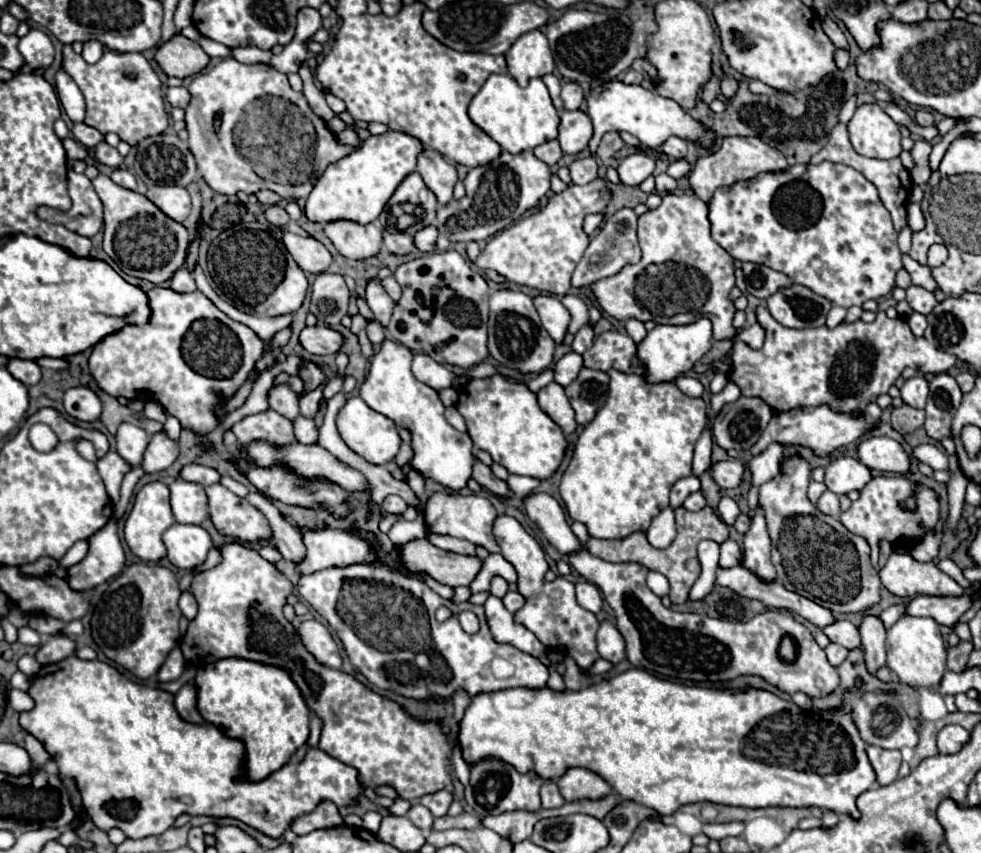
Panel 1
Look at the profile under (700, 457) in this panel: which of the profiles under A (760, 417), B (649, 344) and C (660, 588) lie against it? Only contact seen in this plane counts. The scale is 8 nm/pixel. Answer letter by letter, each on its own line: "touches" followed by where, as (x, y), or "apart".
A: touches (711, 433)
B: apart
C: apart

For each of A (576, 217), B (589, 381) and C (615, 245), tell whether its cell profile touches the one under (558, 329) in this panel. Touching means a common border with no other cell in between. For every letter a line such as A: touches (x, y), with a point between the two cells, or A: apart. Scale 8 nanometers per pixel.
A: touches (551, 294)
B: apart
C: apart

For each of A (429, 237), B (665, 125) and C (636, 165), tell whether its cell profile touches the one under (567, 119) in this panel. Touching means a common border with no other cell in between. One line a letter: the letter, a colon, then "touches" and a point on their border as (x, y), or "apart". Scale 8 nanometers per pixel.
A: apart
B: touches (592, 128)
C: apart

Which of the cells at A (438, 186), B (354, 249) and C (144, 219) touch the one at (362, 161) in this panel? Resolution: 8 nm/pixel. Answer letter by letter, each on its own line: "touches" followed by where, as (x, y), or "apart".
A: touches (417, 157)
B: touches (349, 220)
C: apart

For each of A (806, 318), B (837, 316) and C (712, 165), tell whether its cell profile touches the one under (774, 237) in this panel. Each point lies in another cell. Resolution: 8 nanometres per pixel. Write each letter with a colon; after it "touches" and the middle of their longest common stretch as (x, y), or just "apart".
A: touches (814, 292)
B: touches (840, 306)
C: touches (746, 179)

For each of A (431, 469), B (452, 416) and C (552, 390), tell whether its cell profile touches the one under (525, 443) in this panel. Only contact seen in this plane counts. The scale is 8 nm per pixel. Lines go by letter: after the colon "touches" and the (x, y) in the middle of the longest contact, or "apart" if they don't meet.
A: touches (471, 440)
B: touches (462, 417)
C: touches (549, 416)

